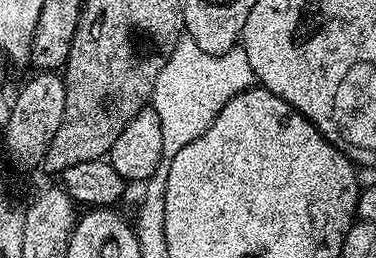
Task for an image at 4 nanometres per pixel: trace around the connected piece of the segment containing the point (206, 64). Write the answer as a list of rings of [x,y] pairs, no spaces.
[[[182,34],[171,57],[167,57],[167,65],[159,69],[153,86],[151,110],[159,113],[159,129],[163,129],[162,160],[173,159],[183,145],[195,141],[195,137],[202,135],[211,121],[215,121],[231,97],[248,91],[254,83],[251,61],[247,61],[244,46],[232,47],[222,55],[212,55],[203,53],[191,36]]]

